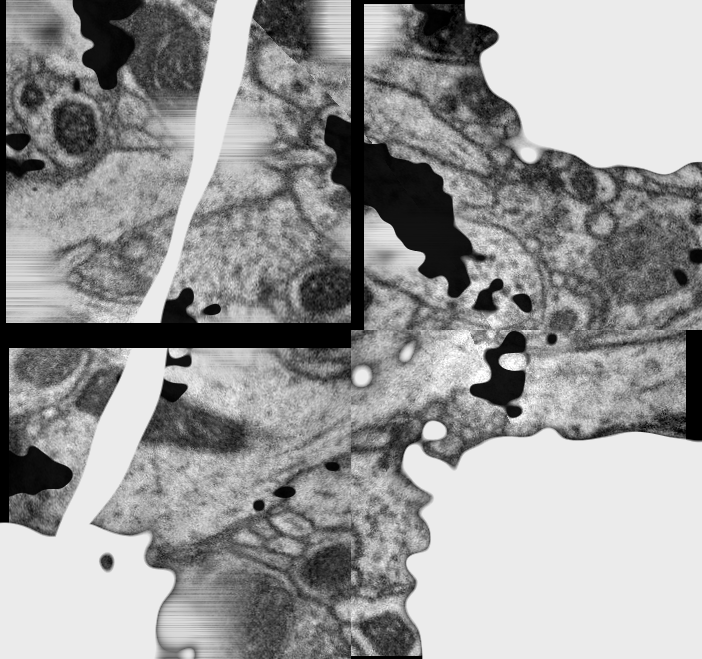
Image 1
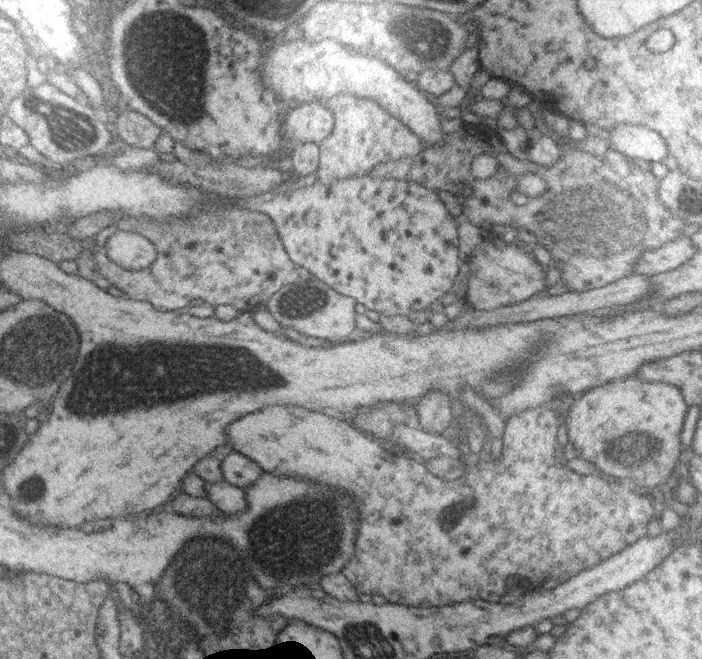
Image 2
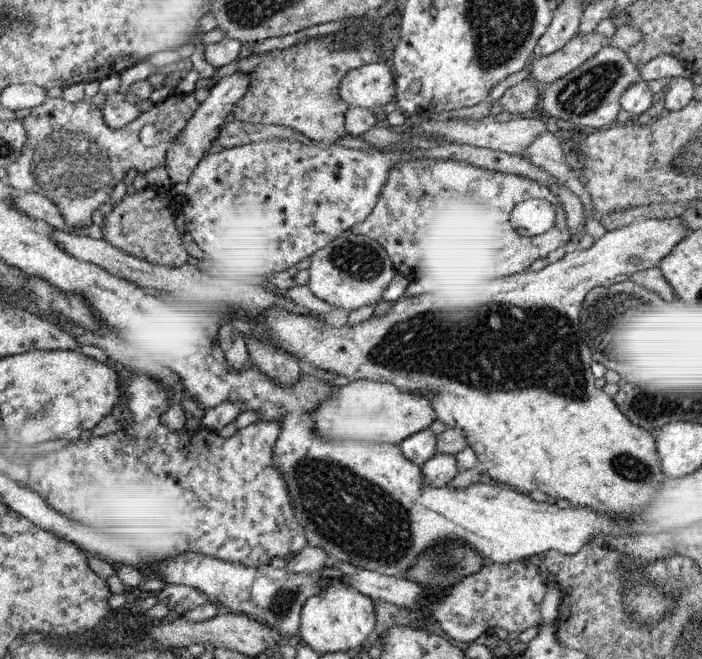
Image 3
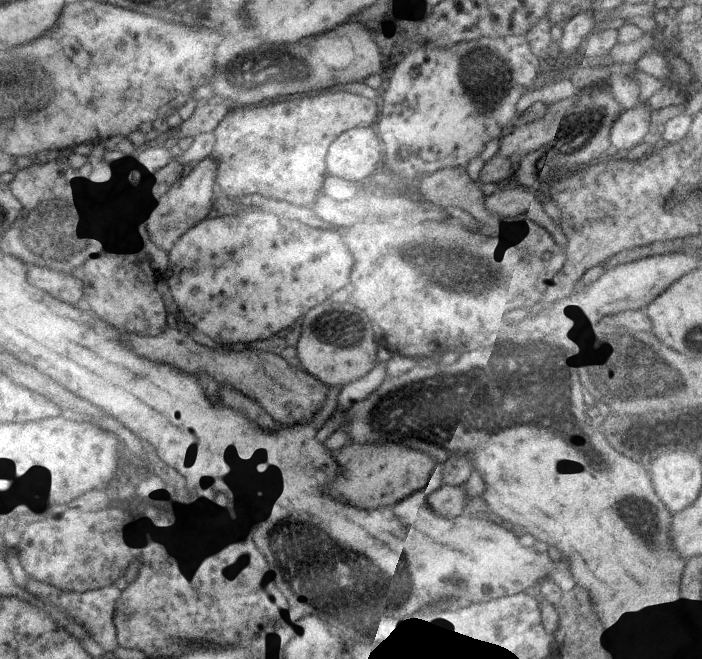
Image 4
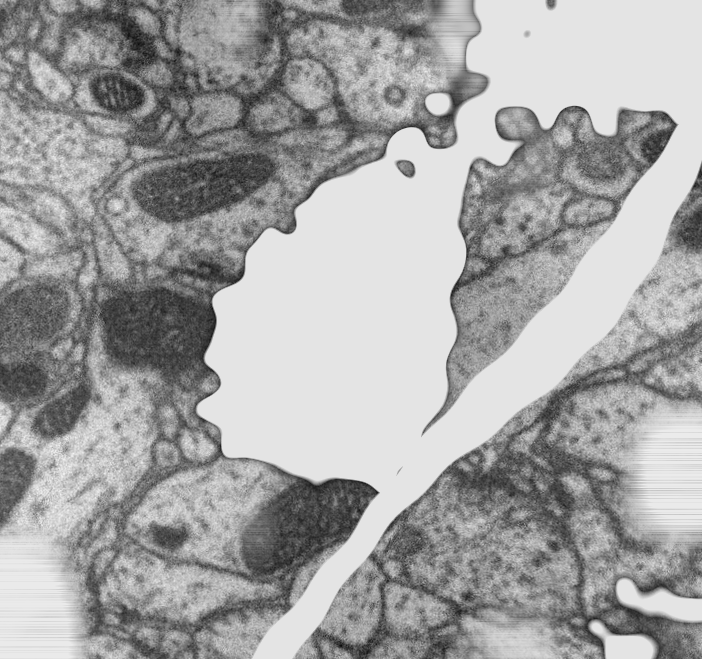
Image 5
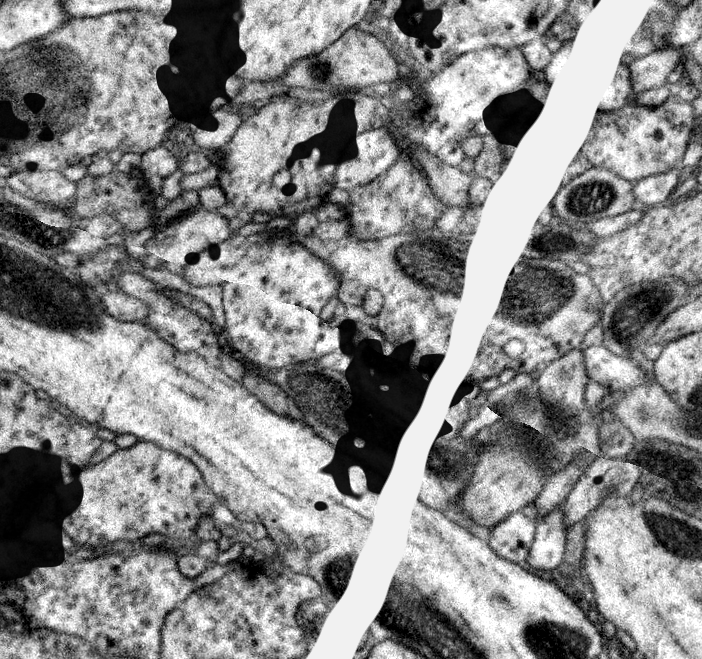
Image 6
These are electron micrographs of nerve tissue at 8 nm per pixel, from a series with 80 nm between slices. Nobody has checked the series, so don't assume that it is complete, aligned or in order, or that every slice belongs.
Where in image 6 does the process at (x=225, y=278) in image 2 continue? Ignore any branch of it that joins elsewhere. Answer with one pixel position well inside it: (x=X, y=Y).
(x=436, y=284)

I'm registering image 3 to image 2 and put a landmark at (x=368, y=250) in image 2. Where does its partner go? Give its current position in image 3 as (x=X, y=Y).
(x=281, y=207)

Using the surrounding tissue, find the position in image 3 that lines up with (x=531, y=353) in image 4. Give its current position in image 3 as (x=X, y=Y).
(x=538, y=315)

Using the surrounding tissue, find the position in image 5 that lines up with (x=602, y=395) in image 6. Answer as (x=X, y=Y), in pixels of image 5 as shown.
(x=76, y=294)

